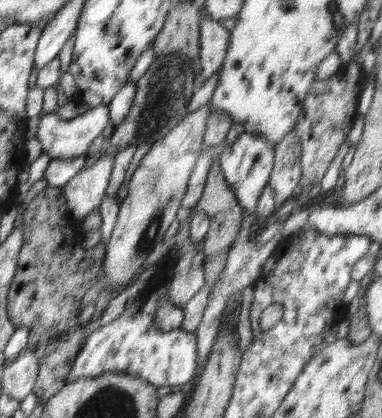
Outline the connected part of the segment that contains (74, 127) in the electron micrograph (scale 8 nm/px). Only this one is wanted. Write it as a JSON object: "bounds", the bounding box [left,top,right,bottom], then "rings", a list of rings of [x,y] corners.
{"bounds":[35,105,109,160],"rings":[[[105,105],[92,108],[89,107],[87,112],[71,120],[60,120],[56,111],[46,113],[46,115],[40,114],[38,119],[39,125],[35,137],[42,143],[44,157],[70,160],[81,154],[88,154],[86,150],[88,150],[93,140],[106,128],[109,118],[109,109]]]}

